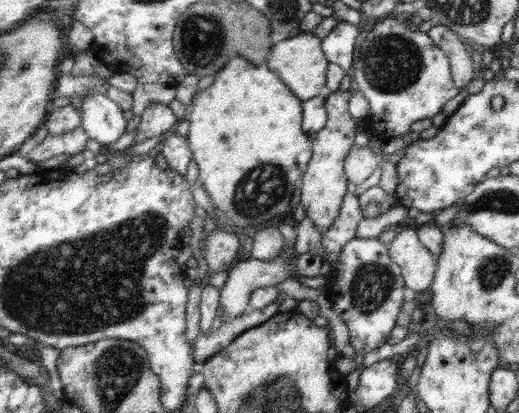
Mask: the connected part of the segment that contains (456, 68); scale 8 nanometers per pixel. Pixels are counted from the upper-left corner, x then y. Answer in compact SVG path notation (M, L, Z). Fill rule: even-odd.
M434 25L429 35L436 46L440 46L448 54L454 84L464 90L474 79L474 63L466 42L444 25Z

